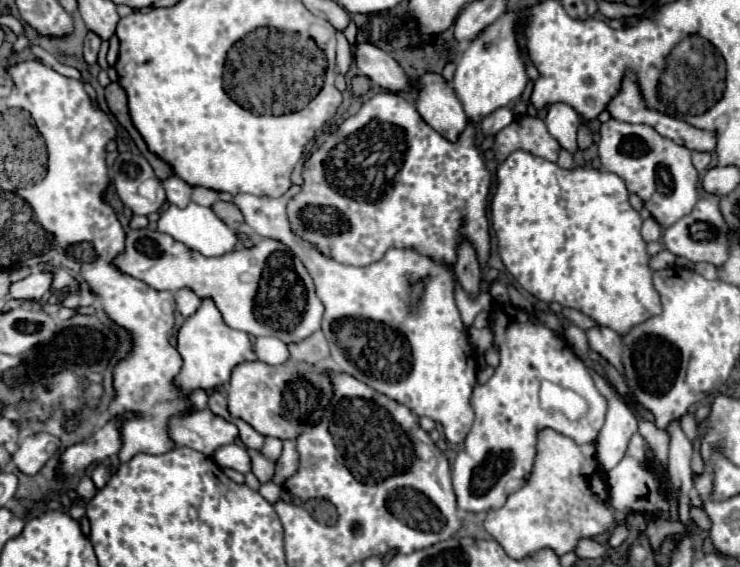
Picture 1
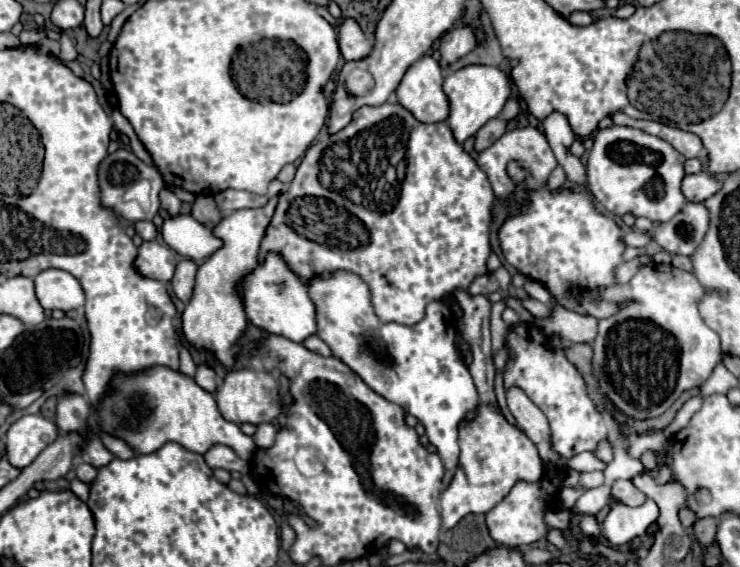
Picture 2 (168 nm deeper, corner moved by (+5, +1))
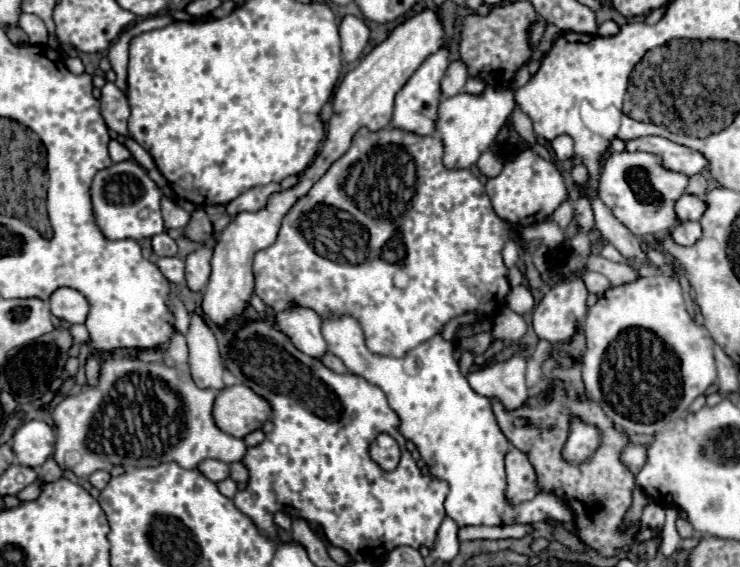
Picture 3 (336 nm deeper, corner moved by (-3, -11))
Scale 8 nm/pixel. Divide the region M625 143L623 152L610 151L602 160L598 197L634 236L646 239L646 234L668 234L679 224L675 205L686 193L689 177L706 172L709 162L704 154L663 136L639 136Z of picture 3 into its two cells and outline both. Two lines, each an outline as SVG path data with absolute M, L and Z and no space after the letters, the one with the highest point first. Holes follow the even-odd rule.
M639 136L625 143L627 152L644 151L659 154L664 168L682 172L689 177L693 174L704 173L709 167L704 154L663 136Z
M610 151L602 160L597 187L598 197L612 210L634 236L646 239L646 234L668 234L677 224L676 201L686 193L689 176L664 168L659 154L635 151Z

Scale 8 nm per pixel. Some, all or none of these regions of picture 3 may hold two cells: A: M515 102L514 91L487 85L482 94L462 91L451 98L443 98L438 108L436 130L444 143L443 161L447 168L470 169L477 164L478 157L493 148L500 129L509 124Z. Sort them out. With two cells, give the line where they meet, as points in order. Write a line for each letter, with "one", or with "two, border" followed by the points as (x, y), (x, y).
A: one

